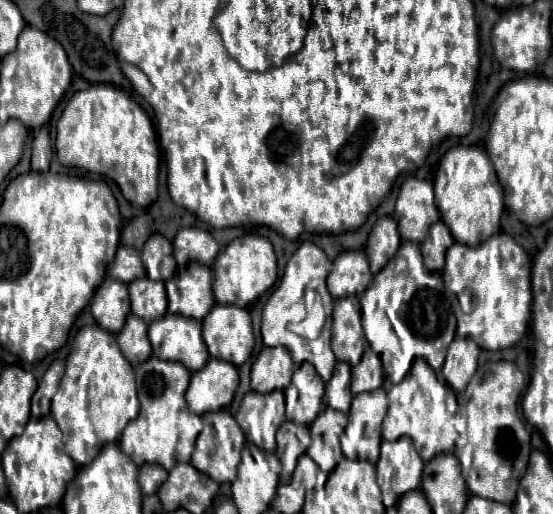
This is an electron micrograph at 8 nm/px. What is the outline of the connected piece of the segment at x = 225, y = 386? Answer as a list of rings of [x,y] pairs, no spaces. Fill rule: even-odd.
[[[211,358],[205,368],[193,372],[187,388],[187,404],[191,412],[217,412],[231,404],[239,386],[239,372],[233,364]]]

